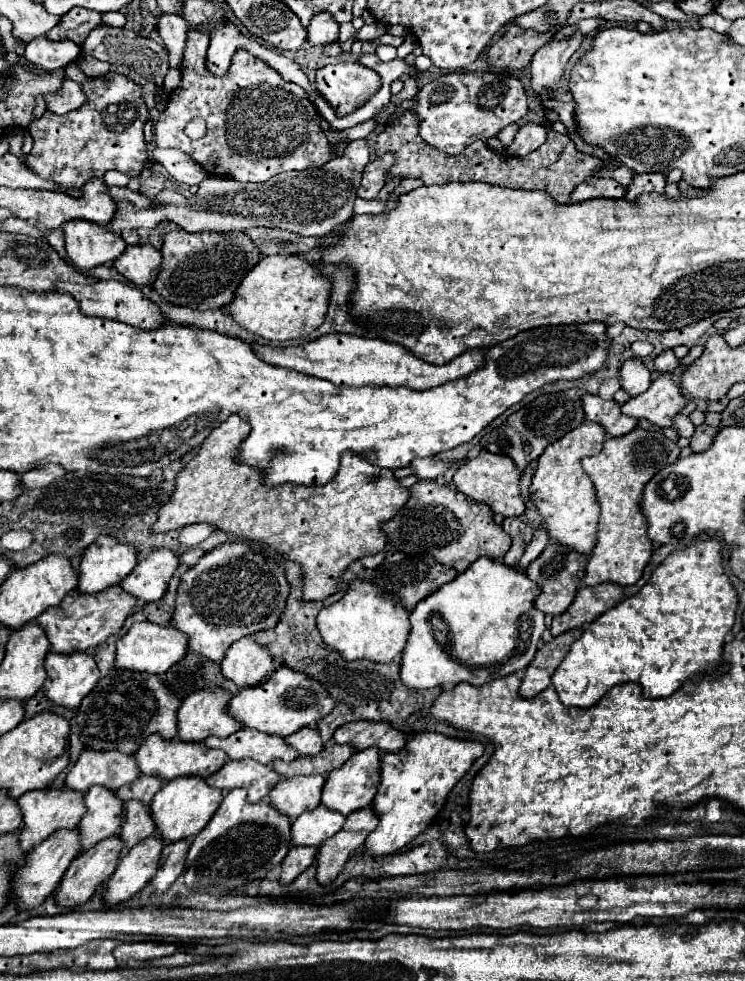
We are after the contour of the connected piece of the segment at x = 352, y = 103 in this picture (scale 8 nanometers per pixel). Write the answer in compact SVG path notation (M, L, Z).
M358 62L330 64L316 72L316 90L332 106L336 116L346 116L364 106L380 90L380 76L370 68L362 68Z

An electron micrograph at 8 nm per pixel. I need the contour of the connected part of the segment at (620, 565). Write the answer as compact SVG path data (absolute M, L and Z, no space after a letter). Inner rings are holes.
M632 430L626 436L608 438L600 454L584 458L584 472L592 478L596 486L596 496L600 502L600 524L598 542L590 554L584 584L596 586L602 582L616 582L622 586L636 584L642 578L646 564L652 558L654 544L648 538L648 522L640 508L642 490L650 478L664 466L678 460L680 448L674 440L668 440L662 430Z

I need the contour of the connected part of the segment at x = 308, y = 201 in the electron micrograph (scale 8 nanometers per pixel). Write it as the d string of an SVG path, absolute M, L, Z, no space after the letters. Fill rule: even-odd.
M354 140L346 146L342 156L328 160L324 166L308 168L308 172L284 172L260 184L242 184L234 178L208 176L200 184L198 192L190 198L184 198L172 190L164 190L152 200L128 188L110 186L108 194L116 202L116 212L108 224L108 230L120 234L126 228L156 228L160 222L168 220L186 232L238 232L254 226L270 226L294 232L298 236L326 236L336 232L352 216L360 176L368 162L368 142Z

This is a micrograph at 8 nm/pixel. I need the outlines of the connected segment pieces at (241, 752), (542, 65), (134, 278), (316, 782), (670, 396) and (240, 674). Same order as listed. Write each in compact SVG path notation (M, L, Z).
M240 728L228 738L216 738L210 736L204 740L208 748L220 748L228 754L230 760L242 760L242 758L252 758L260 764L270 764L276 758L284 762L292 762L298 752L286 744L282 736L272 736L272 734L262 734L254 728Z
M574 32L570 38L552 40L544 44L532 58L532 88L536 94L548 98L548 90L558 84L562 72L566 68L568 58L578 50L582 42L582 34Z
M136 244L124 250L124 254L114 262L114 268L122 276L126 276L132 284L144 286L144 284L152 284L152 274L156 280L160 272L160 264L162 264L160 250L156 250L150 244Z
M324 776L284 778L282 782L278 782L270 790L268 802L276 810L280 810L282 814L286 814L286 816L290 816L294 820L302 812L314 810L320 804L324 782L326 782Z
M660 376L644 394L638 394L622 404L622 412L626 416L646 418L662 428L670 428L674 416L680 414L684 406L686 398L682 388L670 376Z
M252 636L236 640L222 660L222 674L238 684L238 688L262 684L274 670L274 658Z

